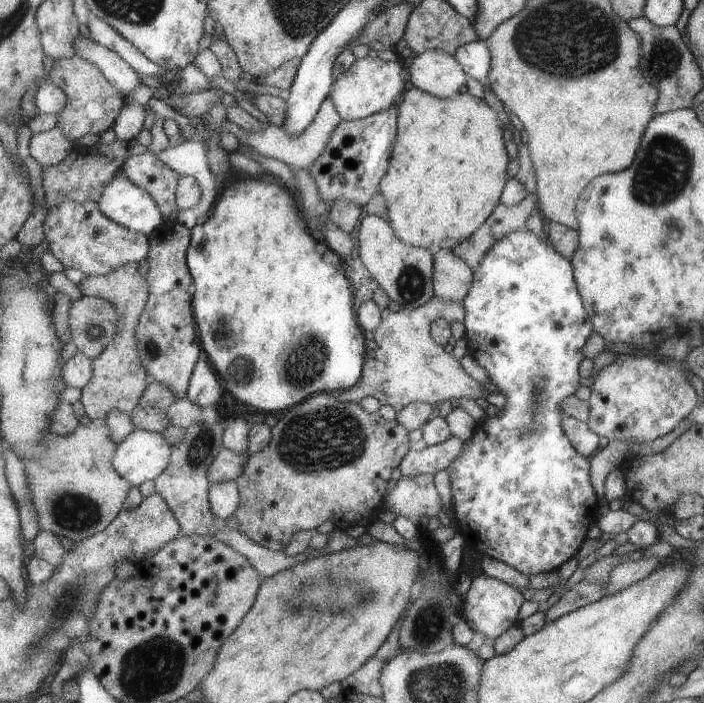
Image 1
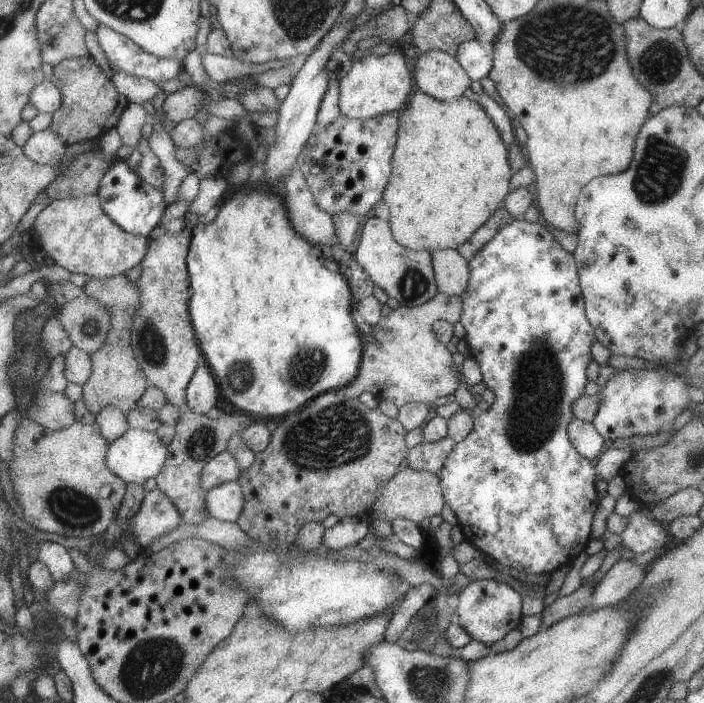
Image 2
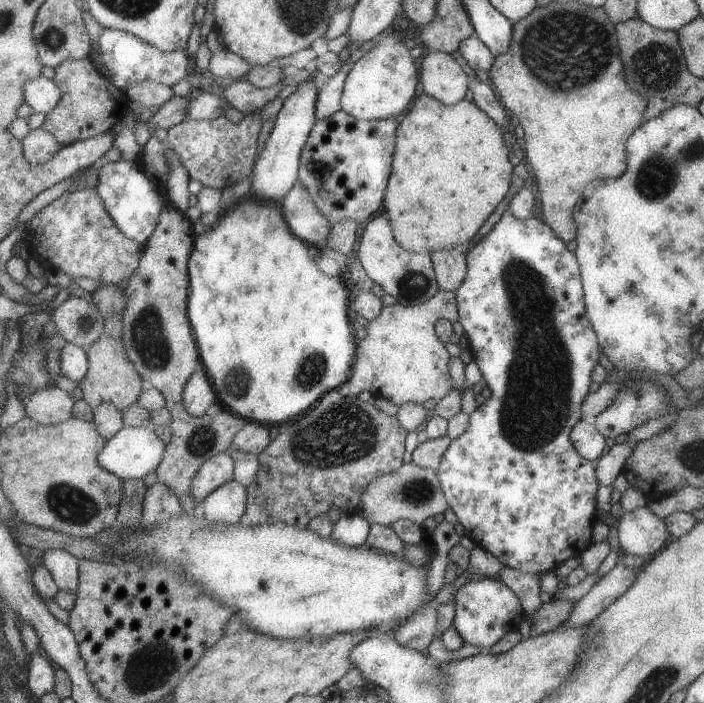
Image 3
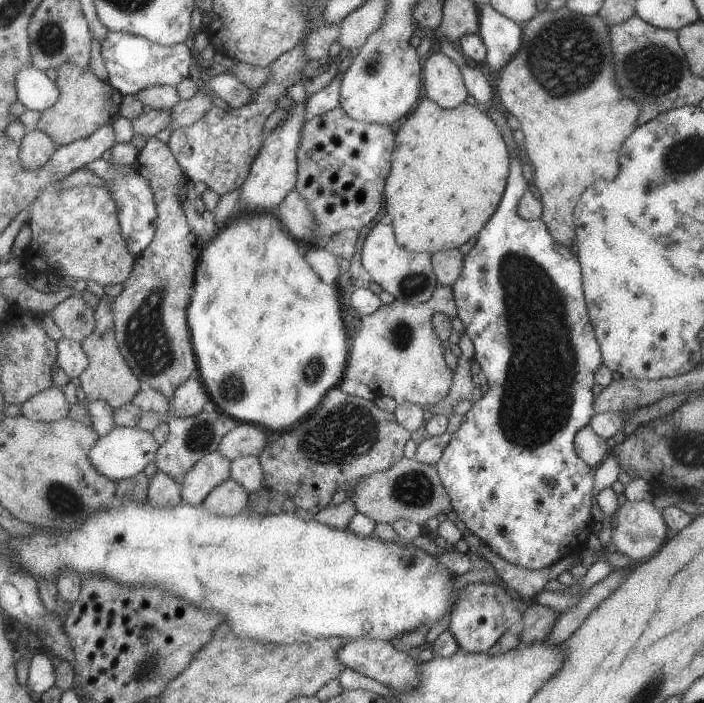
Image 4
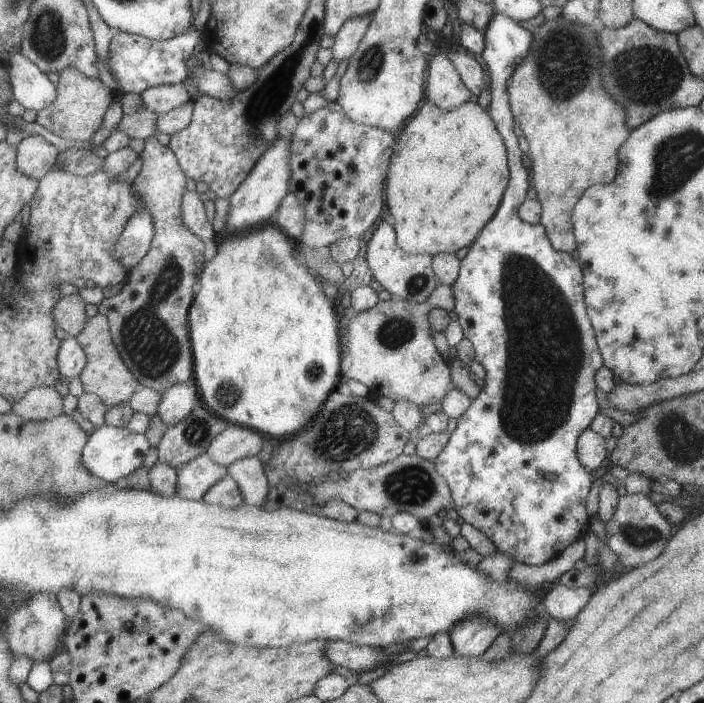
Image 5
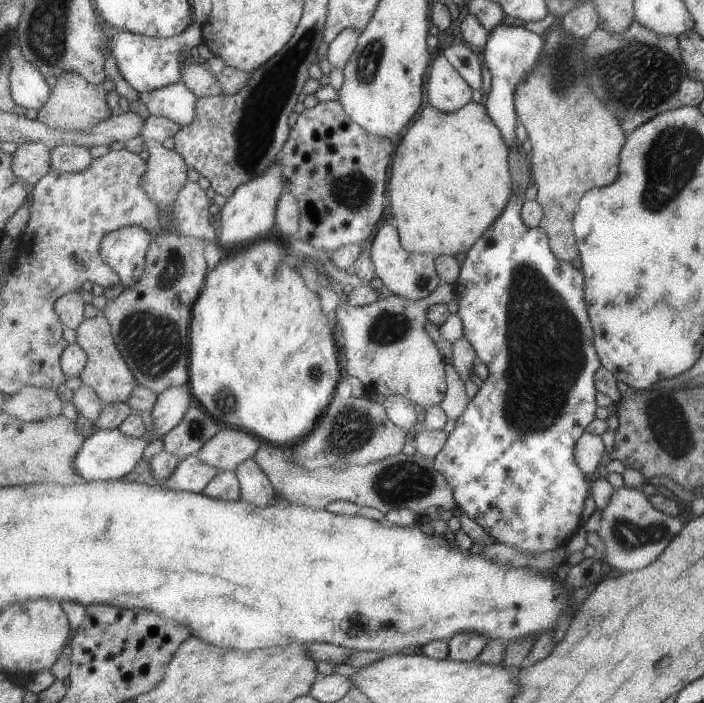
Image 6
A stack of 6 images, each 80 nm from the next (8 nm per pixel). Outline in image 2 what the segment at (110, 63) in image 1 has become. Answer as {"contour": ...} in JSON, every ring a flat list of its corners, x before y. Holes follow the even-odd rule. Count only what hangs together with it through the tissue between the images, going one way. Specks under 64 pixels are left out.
{"contour":[[110,64,109,68,112,71,111,80,118,87,119,92,125,95,131,103,143,104,162,91,155,82,148,78,133,76,123,71,115,71]]}

